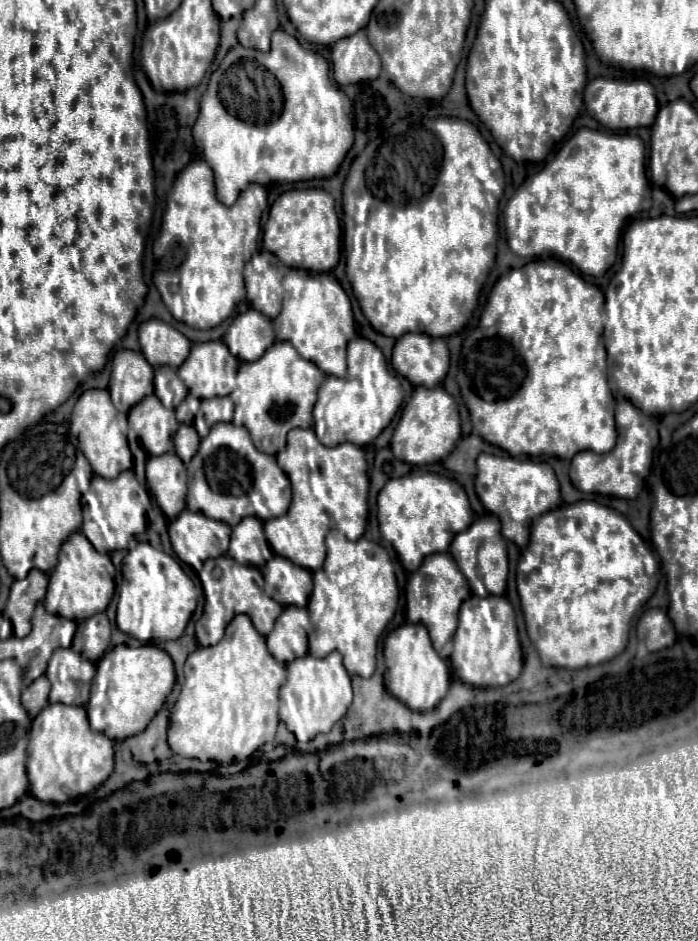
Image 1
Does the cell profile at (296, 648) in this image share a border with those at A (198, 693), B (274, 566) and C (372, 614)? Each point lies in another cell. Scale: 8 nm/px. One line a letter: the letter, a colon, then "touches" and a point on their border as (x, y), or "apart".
A: touches (272, 654)
B: touches (295, 605)
C: touches (307, 639)

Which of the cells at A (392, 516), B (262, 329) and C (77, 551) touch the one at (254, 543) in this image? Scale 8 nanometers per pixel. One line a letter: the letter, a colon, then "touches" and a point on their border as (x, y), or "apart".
A: apart
B: apart
C: apart

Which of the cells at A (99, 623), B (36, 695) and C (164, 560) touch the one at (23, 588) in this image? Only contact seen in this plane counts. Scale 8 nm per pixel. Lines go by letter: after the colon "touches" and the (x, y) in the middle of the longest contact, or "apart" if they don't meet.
A: apart
B: apart
C: apart

